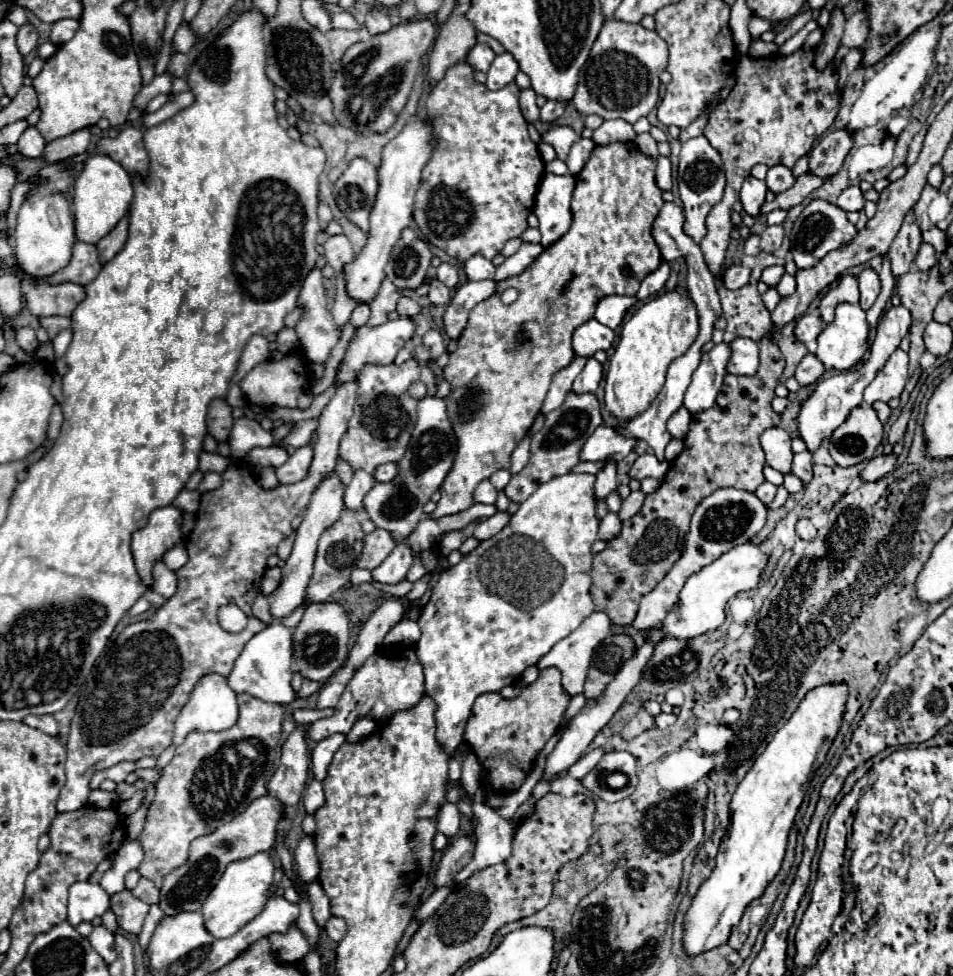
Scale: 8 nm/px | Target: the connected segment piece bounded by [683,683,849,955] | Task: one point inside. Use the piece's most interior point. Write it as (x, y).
(763, 809)

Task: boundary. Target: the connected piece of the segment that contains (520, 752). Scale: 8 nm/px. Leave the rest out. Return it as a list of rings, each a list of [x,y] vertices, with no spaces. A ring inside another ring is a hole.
[[[557,667],[543,669],[537,681],[523,687],[515,699],[503,699],[499,693],[483,693],[477,697],[463,739],[483,767],[483,789],[491,793],[513,793],[525,783],[537,753],[561,725],[569,699],[571,695],[563,691],[561,671]]]

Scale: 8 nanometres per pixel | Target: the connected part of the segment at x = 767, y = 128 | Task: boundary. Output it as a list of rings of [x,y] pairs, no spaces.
[[[803,47],[791,55],[775,55],[775,57],[749,57],[749,55],[745,55],[745,57],[741,57],[739,65],[735,69],[735,85],[733,85],[729,97],[709,115],[703,135],[719,151],[719,155],[725,163],[725,175],[727,175],[725,195],[709,211],[707,235],[699,243],[701,251],[705,255],[705,263],[709,265],[711,273],[715,273],[715,275],[723,267],[725,251],[729,245],[729,233],[733,229],[733,223],[731,223],[733,203],[739,199],[741,185],[743,185],[745,177],[749,177],[753,165],[765,163],[767,167],[785,165],[785,167],[793,169],[795,163],[811,151],[815,139],[819,139],[833,125],[833,121],[839,113],[839,107],[841,107],[841,93],[837,91],[839,75],[835,71],[833,61],[827,65],[827,71],[815,71],[815,67],[811,67],[811,59],[815,59],[813,49],[803,49]]]

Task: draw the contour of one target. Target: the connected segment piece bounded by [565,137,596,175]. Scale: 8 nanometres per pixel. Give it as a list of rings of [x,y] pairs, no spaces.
[[[581,138],[577,143],[574,143],[567,157],[567,167],[571,175],[579,175],[579,171],[583,169],[583,165],[587,163],[587,159],[595,148],[595,143],[591,138]]]

